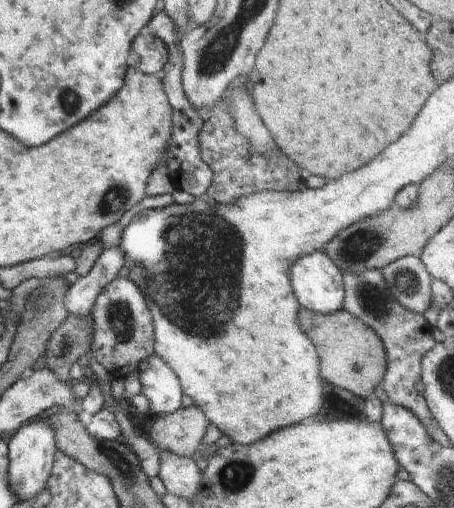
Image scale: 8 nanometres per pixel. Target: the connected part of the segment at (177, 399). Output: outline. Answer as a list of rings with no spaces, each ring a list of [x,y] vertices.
[[[152,354],[138,368],[142,393],[151,404],[150,413],[162,416],[177,412],[183,407],[181,383],[177,375],[160,359]]]

